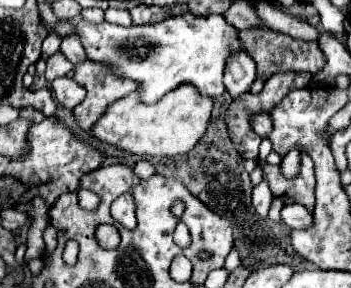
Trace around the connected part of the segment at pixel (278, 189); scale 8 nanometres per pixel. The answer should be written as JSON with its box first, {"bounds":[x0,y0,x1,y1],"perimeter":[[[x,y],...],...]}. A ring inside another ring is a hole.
{"bounds":[263,151,316,211],"perimeter":[[[305,151],[301,153],[301,169],[297,177],[287,179],[283,177],[279,165],[269,165],[269,163],[263,165],[263,177],[269,181],[273,195],[281,197],[285,203],[301,203],[309,211],[313,211],[315,207],[313,189],[315,189],[316,179],[313,175],[311,157]]]}

